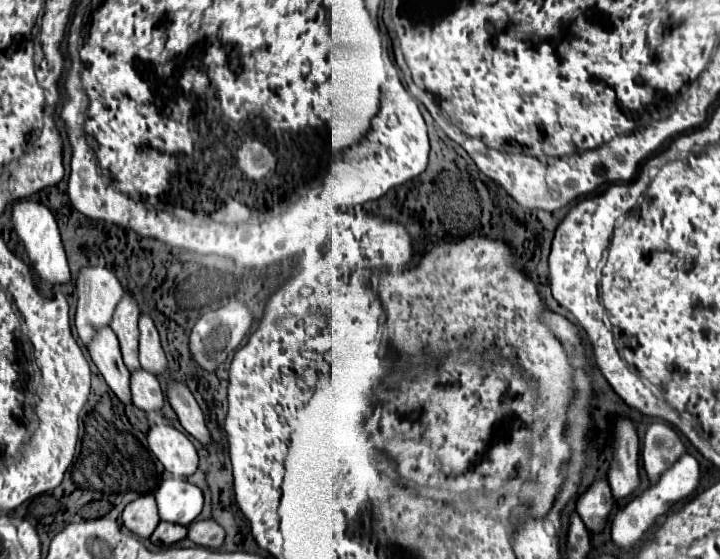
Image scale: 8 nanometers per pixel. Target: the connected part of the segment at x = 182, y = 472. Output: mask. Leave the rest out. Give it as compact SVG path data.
M151 425L147 433L151 453L175 477L189 477L199 467L199 455L189 437L171 425Z

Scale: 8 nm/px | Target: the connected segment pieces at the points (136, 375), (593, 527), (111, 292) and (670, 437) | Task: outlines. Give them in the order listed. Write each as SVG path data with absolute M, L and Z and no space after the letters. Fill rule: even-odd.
M143 369L133 371L131 375L131 395L133 395L133 405L145 413L161 411L165 403L165 393L161 389L159 379Z
M595 481L579 499L577 513L581 515L585 527L591 533L599 533L605 529L607 517L613 509L613 495L607 481Z
M85 267L77 279L79 303L75 313L75 327L83 343L91 343L99 329L111 323L117 303L121 301L125 289L105 267Z
M653 423L643 441L641 457L643 457L643 467L651 479L651 483L671 467L681 455L685 455L687 449L679 435L665 423Z

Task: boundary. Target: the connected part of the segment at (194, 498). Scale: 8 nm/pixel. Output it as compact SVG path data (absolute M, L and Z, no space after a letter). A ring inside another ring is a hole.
M165 479L155 491L159 517L167 523L191 525L203 511L203 493L187 479Z

